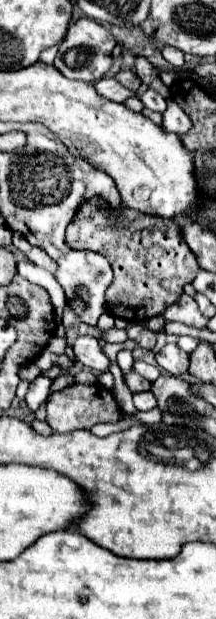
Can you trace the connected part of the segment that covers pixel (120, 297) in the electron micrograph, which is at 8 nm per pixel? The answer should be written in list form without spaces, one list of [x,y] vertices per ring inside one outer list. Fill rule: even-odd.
[[[90,199],[76,211],[72,223],[66,229],[66,245],[70,245],[72,249],[96,251],[110,261],[114,269],[114,281],[106,289],[106,307],[114,317],[126,319],[128,323],[144,323],[164,313],[166,307],[170,307],[180,299],[180,295],[184,293],[184,285],[192,283],[196,273],[200,271],[194,253],[188,249],[182,237],[182,227],[174,219],[146,215],[126,205],[122,205],[120,209],[112,209],[106,201],[94,203]]]

